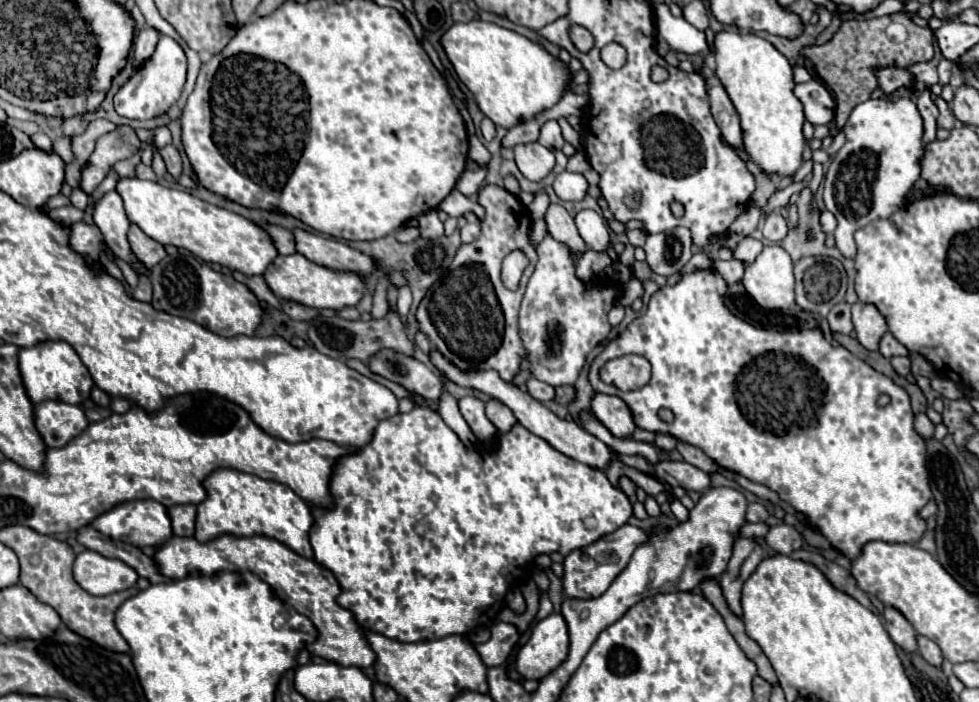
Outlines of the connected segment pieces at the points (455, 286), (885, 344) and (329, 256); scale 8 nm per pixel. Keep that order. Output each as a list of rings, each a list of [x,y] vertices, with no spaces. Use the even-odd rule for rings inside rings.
[[[483,186],[479,190],[479,204],[485,206],[487,214],[485,220],[481,222],[481,238],[477,242],[471,244],[463,244],[457,252],[457,256],[453,258],[451,266],[449,266],[449,276],[443,280],[441,288],[437,290],[439,294],[425,294],[425,298],[421,300],[417,312],[415,312],[415,320],[419,330],[431,340],[431,344],[459,370],[469,372],[469,370],[497,370],[499,376],[505,382],[511,382],[513,376],[519,372],[521,360],[527,356],[527,352],[523,350],[523,342],[519,338],[519,326],[517,326],[517,316],[519,316],[519,306],[521,306],[521,298],[525,294],[525,286],[529,276],[533,274],[533,268],[537,264],[537,254],[535,254],[535,246],[529,242],[529,232],[531,232],[531,218],[525,210],[525,206],[517,200],[515,194],[507,192],[505,188],[499,186]],[[513,250],[521,250],[527,258],[529,258],[529,266],[523,270],[521,282],[517,290],[507,290],[501,282],[501,262],[507,254],[511,254]],[[433,328],[437,330],[437,336],[441,338],[439,342],[433,340]]]
[[[887,332],[887,334],[881,338],[881,342],[879,342],[879,352],[881,352],[885,358],[893,358],[893,356],[909,356],[907,348],[905,348],[903,344],[899,344],[891,332]]]
[[[295,228],[293,236],[297,252],[315,264],[327,266],[331,270],[353,270],[361,276],[369,276],[375,270],[373,262],[365,254],[343,242],[317,236],[301,228]]]

